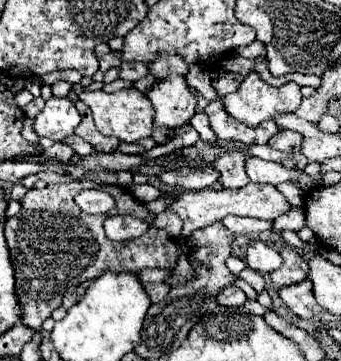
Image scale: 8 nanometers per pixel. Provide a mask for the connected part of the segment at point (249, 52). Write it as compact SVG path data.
M255 39L255 43L249 43L247 47L241 47L237 53L239 53L241 57L255 59L255 55L257 55L257 57L259 57L259 55L265 55L265 47L263 47L263 43L259 43L259 41Z

